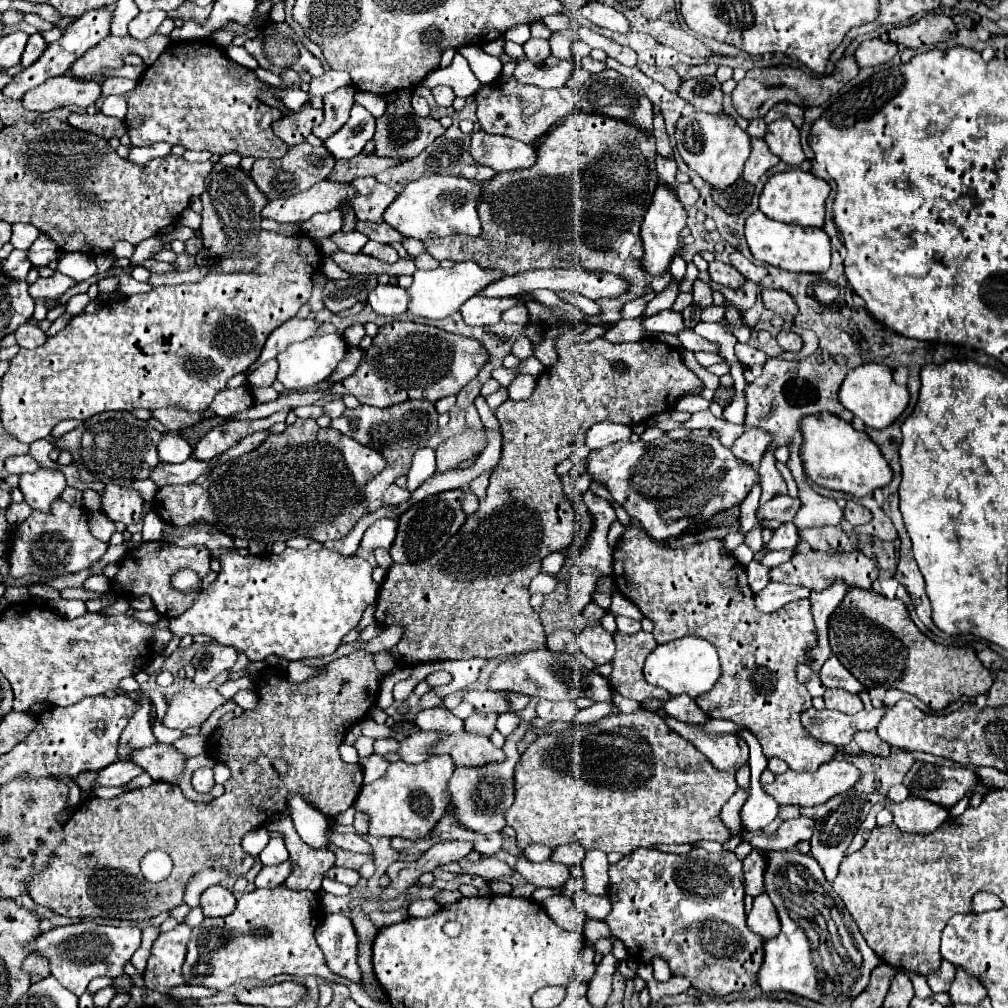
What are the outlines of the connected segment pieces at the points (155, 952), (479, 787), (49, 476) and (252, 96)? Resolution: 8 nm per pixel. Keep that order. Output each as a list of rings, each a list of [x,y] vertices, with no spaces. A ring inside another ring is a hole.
[[[180,923],[172,931],[162,933],[154,945],[144,973],[146,989],[168,993],[172,987],[182,985],[180,967],[186,955],[186,943],[190,939],[190,927]]]
[[[520,723],[518,729],[506,739],[506,745],[504,745],[506,759],[504,761],[486,763],[480,767],[456,767],[454,769],[454,775],[450,777],[446,791],[450,795],[450,805],[454,807],[456,821],[462,827],[466,827],[468,831],[486,835],[486,833],[502,831],[506,827],[506,811],[514,803],[514,769],[520,759],[520,753],[516,751],[516,741],[520,741],[526,731],[534,731],[538,735],[546,733],[546,731],[536,731],[530,723]]]
[[[40,467],[36,473],[24,473],[20,477],[20,491],[24,493],[24,501],[32,509],[38,509],[38,511],[48,511],[50,503],[64,491],[64,487],[66,487],[66,477],[58,469],[44,469],[44,467]]]
[[[194,41],[194,43],[172,43],[154,65],[150,65],[142,77],[138,79],[138,85],[134,91],[126,93],[128,99],[128,115],[126,119],[134,115],[144,117],[144,125],[138,129],[128,129],[132,145],[150,145],[158,141],[166,141],[172,145],[184,145],[186,149],[202,151],[208,149],[210,153],[226,155],[230,151],[238,151],[242,157],[252,155],[254,159],[268,157],[276,159],[282,157],[288,147],[272,135],[272,121],[280,119],[280,109],[268,107],[262,101],[258,101],[258,91],[270,89],[276,95],[274,87],[268,87],[258,81],[254,71],[230,61],[216,43],[212,41]]]

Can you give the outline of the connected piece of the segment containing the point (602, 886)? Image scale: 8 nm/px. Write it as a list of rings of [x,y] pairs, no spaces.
[[[588,851],[584,861],[584,891],[604,895],[608,887],[608,869],[610,861],[604,851]]]

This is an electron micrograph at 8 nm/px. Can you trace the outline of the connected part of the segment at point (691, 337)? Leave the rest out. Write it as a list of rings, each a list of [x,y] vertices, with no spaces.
[[[686,329],[686,331],[678,333],[678,339],[682,341],[684,349],[690,349],[690,351],[708,351],[708,353],[718,353],[720,351],[718,343],[712,343],[712,341],[696,335],[692,329]]]

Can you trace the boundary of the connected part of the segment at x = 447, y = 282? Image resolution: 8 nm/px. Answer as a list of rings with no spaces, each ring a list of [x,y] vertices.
[[[462,261],[450,269],[438,267],[434,271],[416,271],[414,283],[406,289],[408,297],[410,297],[408,313],[428,317],[428,319],[444,319],[444,317],[460,311],[460,307],[470,297],[474,297],[482,287],[486,287],[488,283],[492,283],[494,279],[500,279],[500,277],[504,277],[500,271],[480,269],[474,261]]]

